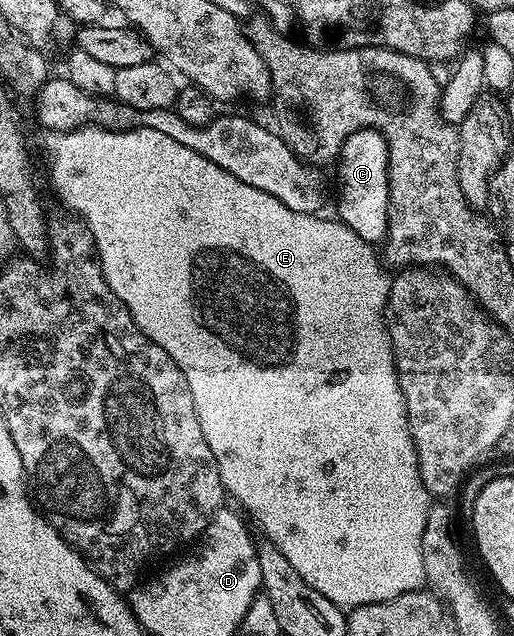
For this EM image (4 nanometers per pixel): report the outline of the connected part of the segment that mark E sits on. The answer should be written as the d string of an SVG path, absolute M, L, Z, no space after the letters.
M85 125L75 127L73 131L51 134L49 138L46 151L50 154L50 183L59 201L79 215L75 216L94 238L96 258L102 264L112 293L116 293L130 310L138 328L156 341L184 373L188 389L192 389L200 429L204 429L204 441L208 441L208 449L212 449L216 457L225 494L229 498L231 495L239 503L237 506L262 526L266 534L263 536L269 542L282 548L292 569L296 569L316 593L324 593L324 597L337 607L353 609L365 603L394 599L405 591L419 590L426 577L422 568L422 538L432 496L418 472L418 458L386 328L391 276L382 272L383 264L380 259L378 264L375 248L337 218L322 219L321 214L292 213L292 209L276 201L272 193L244 185L244 181L220 169L220 165L212 165L208 157L200 157L196 149L172 141L168 133L147 127L107 129Z

